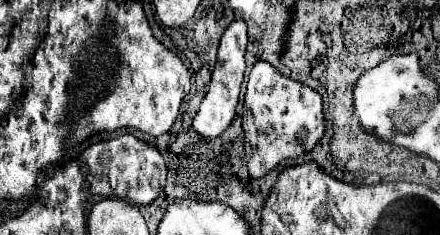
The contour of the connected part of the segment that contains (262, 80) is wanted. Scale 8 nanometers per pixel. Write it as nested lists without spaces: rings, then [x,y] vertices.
[[[258,61],[252,67],[244,105],[252,113],[254,125],[258,127],[256,145],[244,147],[248,157],[248,171],[252,177],[266,175],[268,165],[278,165],[284,157],[298,157],[314,149],[314,145],[324,135],[326,121],[322,113],[320,93],[300,81],[282,75],[276,67],[266,61]]]

